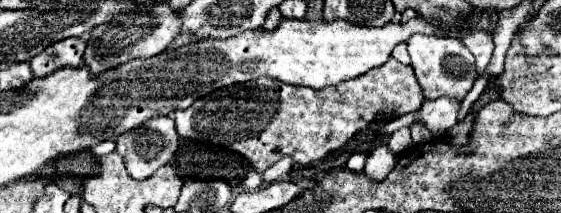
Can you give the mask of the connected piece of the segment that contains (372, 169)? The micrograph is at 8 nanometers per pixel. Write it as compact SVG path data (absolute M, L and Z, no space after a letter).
M380 145L376 147L368 159L366 159L366 175L374 181L382 181L396 165L396 155L386 147L386 145Z

